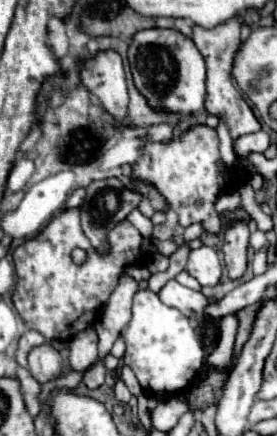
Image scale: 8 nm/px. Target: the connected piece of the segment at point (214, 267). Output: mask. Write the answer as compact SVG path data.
M198 247L190 251L186 271L202 285L202 287L212 287L218 285L220 275L222 275L222 263L218 253L212 247Z

